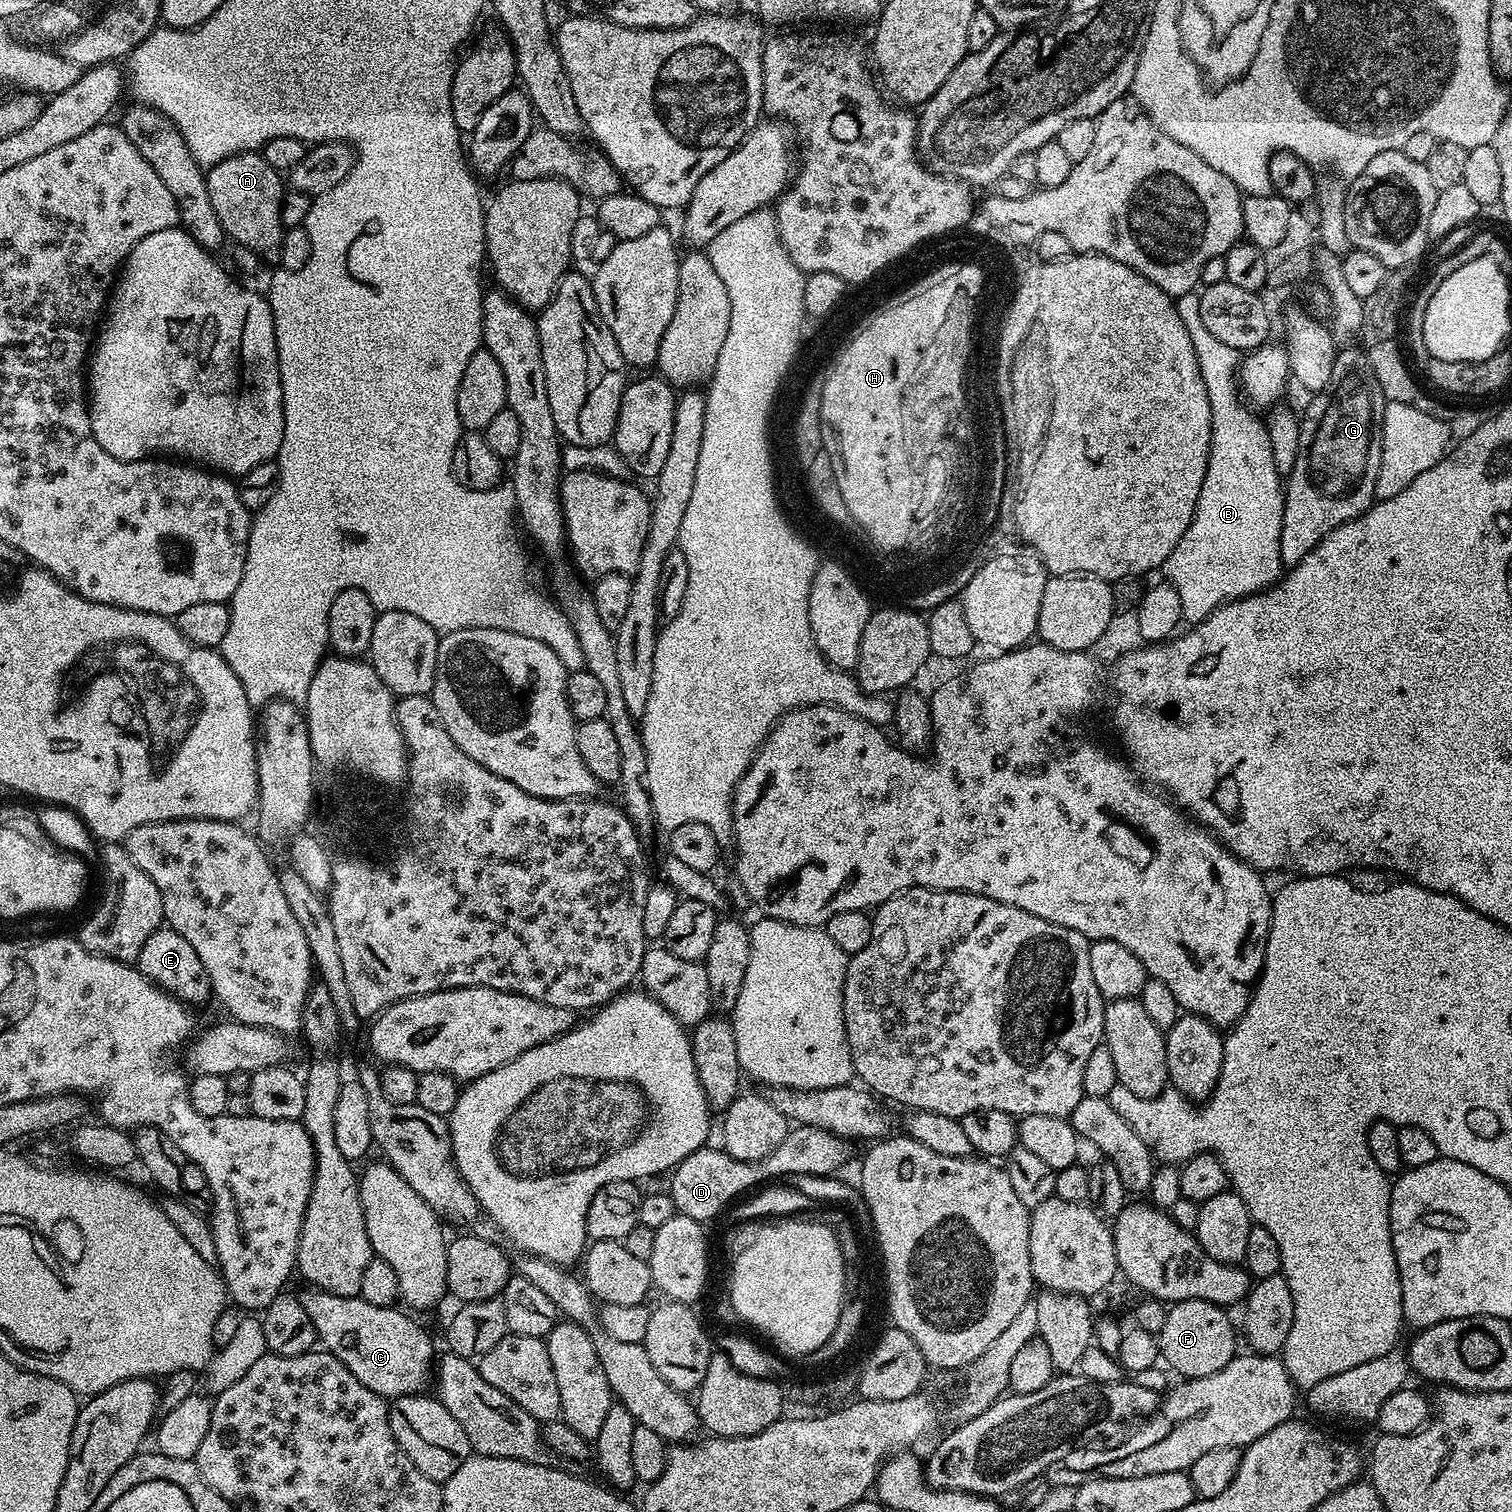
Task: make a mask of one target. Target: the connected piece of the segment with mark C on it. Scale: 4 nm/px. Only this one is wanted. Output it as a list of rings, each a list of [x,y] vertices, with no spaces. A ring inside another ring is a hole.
[[[304,1286],[304,1289],[298,1292],[299,1300],[306,1308],[310,1316],[310,1322],[313,1323],[319,1343],[327,1351],[347,1366],[370,1390],[374,1390],[380,1396],[385,1398],[395,1398],[398,1396],[414,1396],[425,1391],[429,1387],[430,1373],[434,1368],[434,1356],[432,1360],[432,1340],[428,1337],[428,1332],[416,1320],[411,1320],[407,1316],[407,1311],[399,1312],[399,1307],[379,1308],[370,1306],[370,1302],[360,1299],[359,1296],[339,1296],[324,1292],[321,1288],[315,1286]]]

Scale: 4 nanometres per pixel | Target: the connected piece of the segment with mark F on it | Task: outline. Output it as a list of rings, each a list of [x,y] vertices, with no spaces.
[[[1177,1300],[1175,1303],[1168,1308],[1168,1313],[1166,1314],[1166,1326],[1162,1326],[1162,1330],[1159,1334],[1159,1342],[1160,1342],[1160,1355],[1162,1357],[1163,1363],[1168,1363],[1170,1367],[1173,1368],[1174,1371],[1180,1375],[1180,1378],[1195,1378],[1197,1376],[1209,1376],[1210,1374],[1214,1374],[1218,1370],[1222,1370],[1229,1364],[1232,1360],[1232,1357],[1237,1355],[1238,1348],[1236,1348],[1236,1336],[1238,1340],[1238,1332],[1232,1329],[1232,1320],[1227,1316],[1225,1309],[1218,1304],[1211,1304],[1210,1302],[1206,1302],[1205,1300]]]

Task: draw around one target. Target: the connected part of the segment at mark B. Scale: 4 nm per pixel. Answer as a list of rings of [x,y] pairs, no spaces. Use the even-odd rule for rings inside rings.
[[[1193,290],[1175,297],[1175,302],[1178,318],[1182,318],[1182,326],[1186,326],[1190,342],[1194,345],[1202,382],[1206,382],[1206,398],[1210,398],[1212,419],[1212,445],[1194,518],[1162,566],[1162,572],[1168,575],[1165,576],[1167,583],[1172,584],[1174,590],[1178,590],[1178,598],[1182,598],[1184,620],[1194,625],[1201,624],[1215,608],[1231,600],[1253,596],[1255,592],[1271,588],[1279,581],[1282,575],[1280,531],[1284,525],[1284,488],[1282,477],[1274,466],[1274,454],[1265,421],[1255,416],[1256,412],[1246,403],[1238,383],[1242,353],[1234,346],[1226,346],[1226,342],[1221,342],[1203,324],[1199,291]]]

